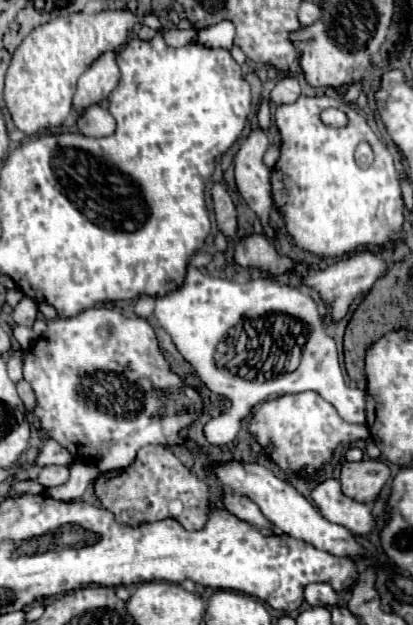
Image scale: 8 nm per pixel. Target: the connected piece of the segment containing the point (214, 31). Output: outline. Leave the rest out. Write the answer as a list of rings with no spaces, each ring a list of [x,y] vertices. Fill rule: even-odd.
[[[221,20],[219,24],[207,26],[203,30],[199,30],[197,34],[197,42],[209,48],[233,48],[233,40],[235,40],[235,26],[231,20]]]

